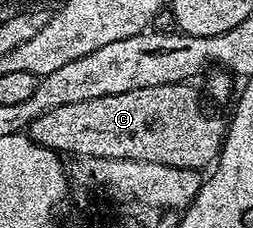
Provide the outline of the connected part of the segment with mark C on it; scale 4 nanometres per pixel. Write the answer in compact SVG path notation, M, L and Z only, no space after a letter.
M175 82L174 84L162 84L150 88L134 88L134 92L126 92L125 94L98 96L90 100L82 100L78 104L62 104L58 108L46 110L42 116L38 116L30 123L30 137L36 144L44 146L46 149L57 150L64 156L75 156L77 158L129 158L130 160L142 160L150 164L166 164L174 168L190 168L191 170L203 171L204 166L211 167L220 156L220 147L224 145L226 122L225 119L222 120L218 115L211 114L207 110L209 107L206 105L201 91L197 87L196 90L192 87L192 84Z

